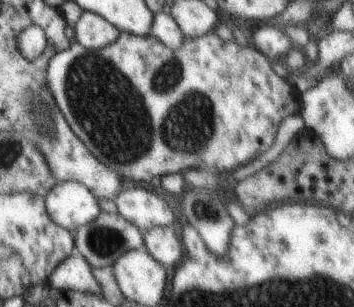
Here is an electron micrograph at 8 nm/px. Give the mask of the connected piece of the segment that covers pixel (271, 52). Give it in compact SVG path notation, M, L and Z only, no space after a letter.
M266 22L254 26L252 33L250 44L254 44L254 48L260 50L270 61L278 60L278 56L285 56L292 50L290 37L278 30L276 24Z

